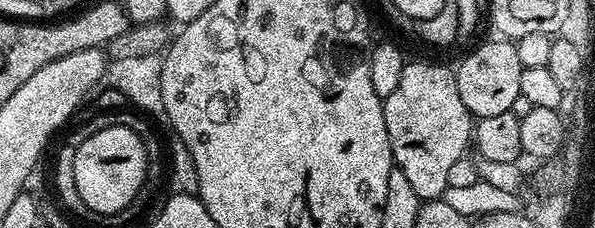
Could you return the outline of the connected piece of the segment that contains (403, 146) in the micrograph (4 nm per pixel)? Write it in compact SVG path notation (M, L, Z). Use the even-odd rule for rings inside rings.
M408 62L401 73L401 81L393 93L383 100L385 129L389 133L391 158L394 166L405 173L409 185L421 201L438 199L447 190L448 170L459 158L466 156L473 139L473 116L465 109L461 93L457 93L454 70L449 66L438 67L435 63Z

